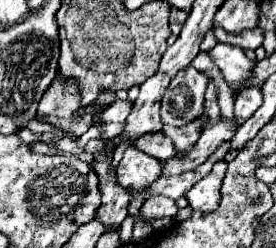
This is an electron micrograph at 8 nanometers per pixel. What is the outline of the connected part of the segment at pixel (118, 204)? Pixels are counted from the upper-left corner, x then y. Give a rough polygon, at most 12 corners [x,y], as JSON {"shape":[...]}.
{"shape":[[95,155],[103,203],[95,219],[107,231],[127,217],[129,195],[115,183],[111,155]]}

